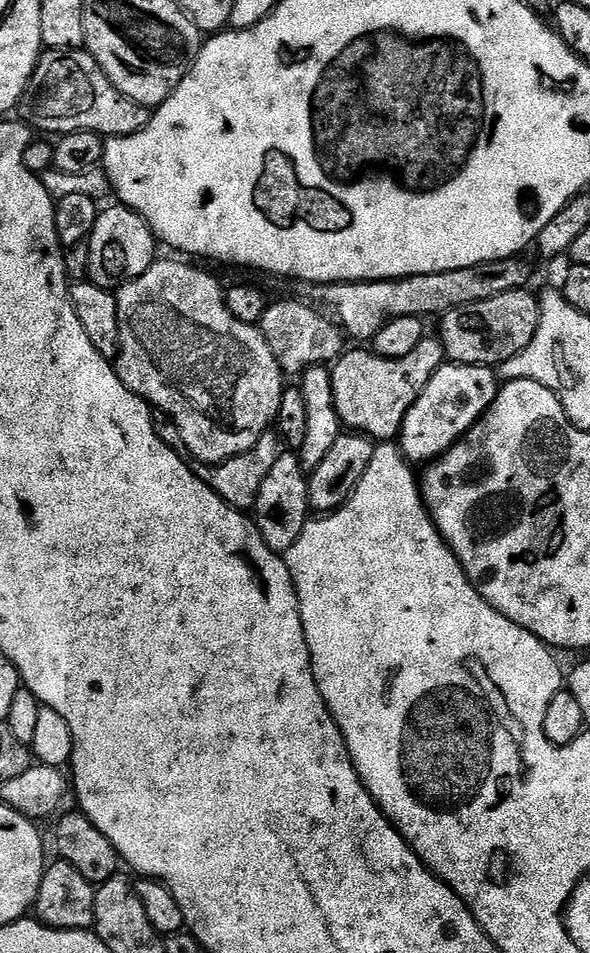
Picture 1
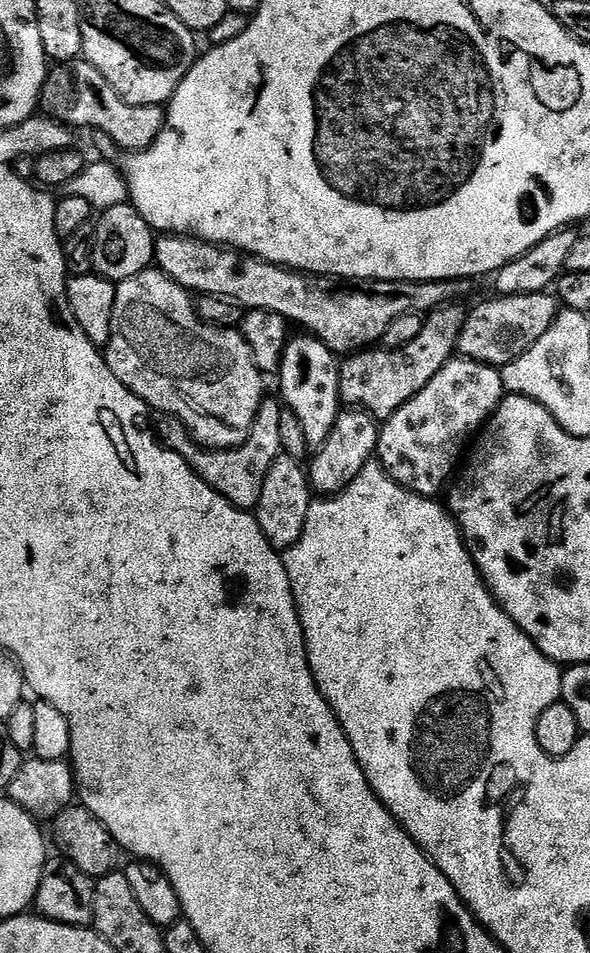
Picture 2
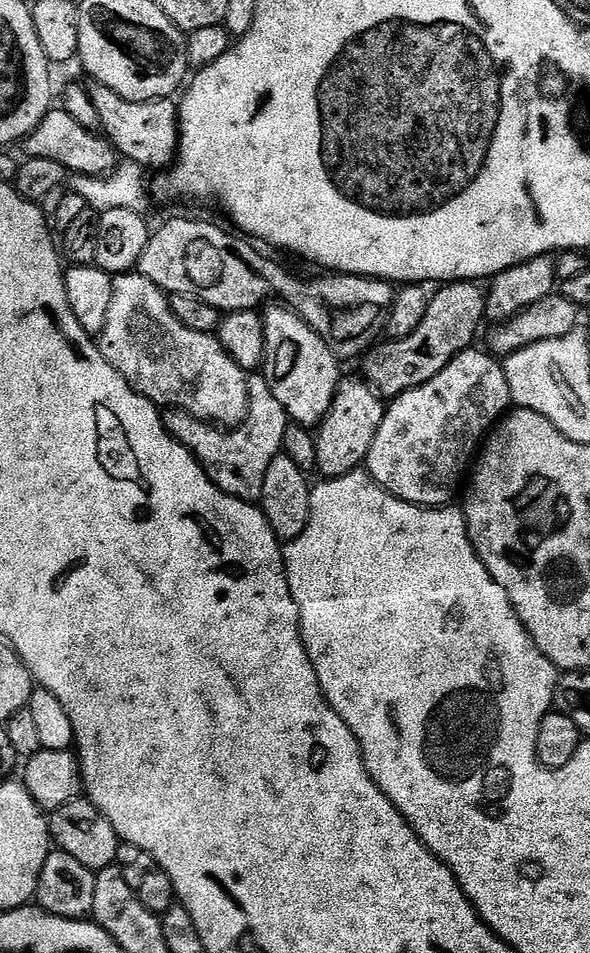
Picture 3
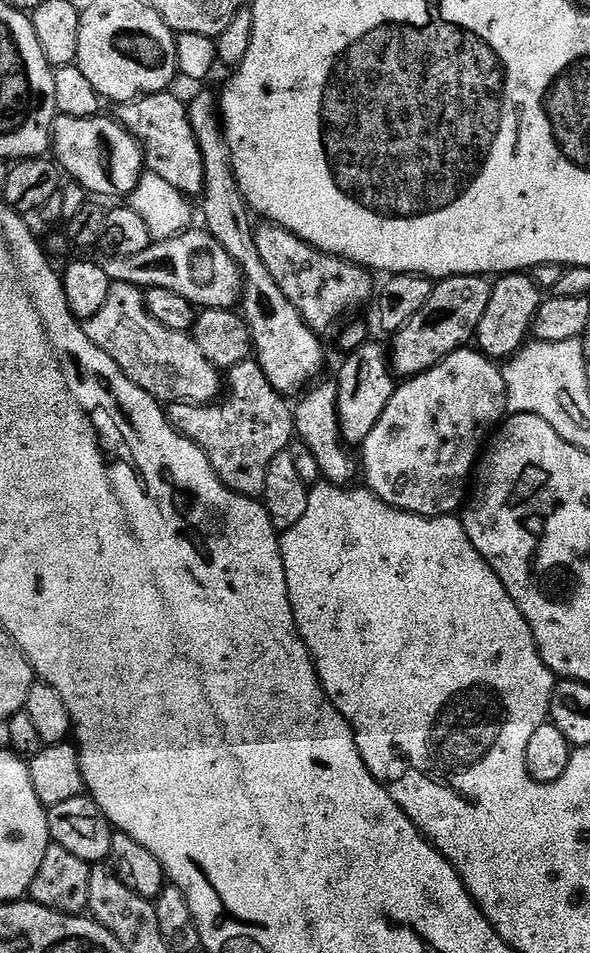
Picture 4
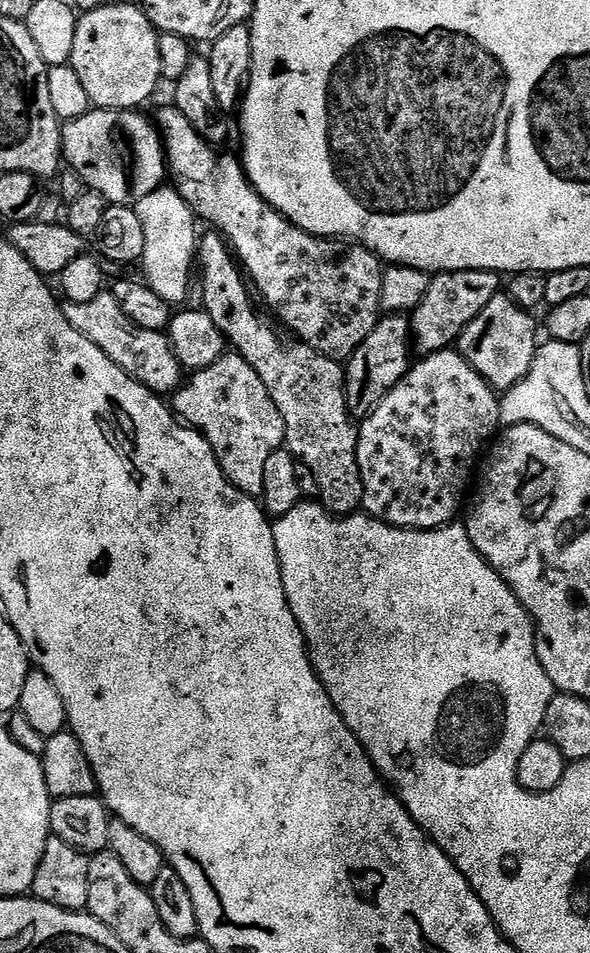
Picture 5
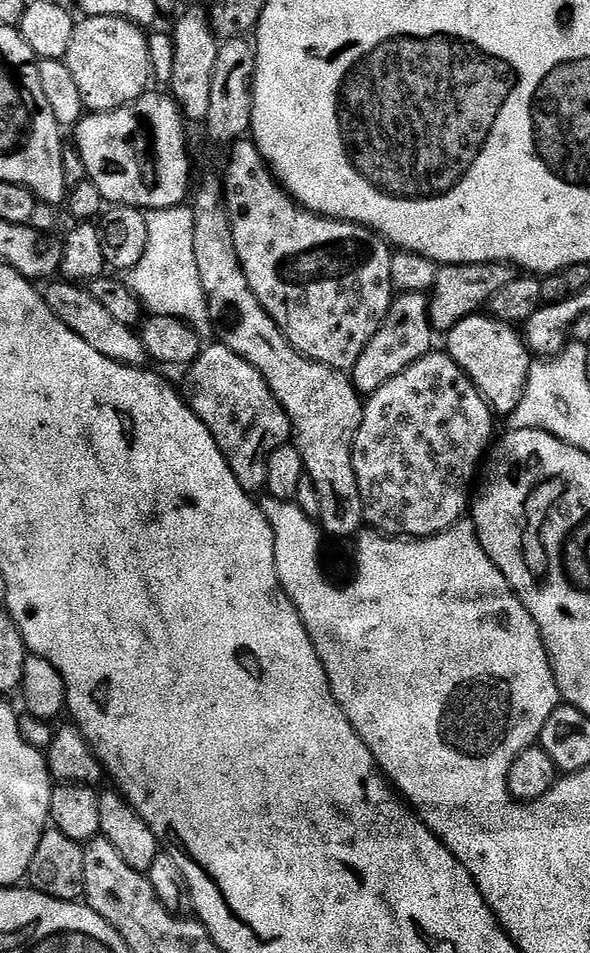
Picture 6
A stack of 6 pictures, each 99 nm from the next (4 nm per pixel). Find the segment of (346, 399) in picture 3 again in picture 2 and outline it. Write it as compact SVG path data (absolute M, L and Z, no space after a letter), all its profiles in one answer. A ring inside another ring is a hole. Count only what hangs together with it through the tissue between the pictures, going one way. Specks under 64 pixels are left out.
M344 410L334 422L334 430L330 430L330 438L324 445L315 449L310 463L307 465L308 483L313 493L327 498L341 492L358 474L362 474L362 466L376 455L380 429L376 417L363 410Z

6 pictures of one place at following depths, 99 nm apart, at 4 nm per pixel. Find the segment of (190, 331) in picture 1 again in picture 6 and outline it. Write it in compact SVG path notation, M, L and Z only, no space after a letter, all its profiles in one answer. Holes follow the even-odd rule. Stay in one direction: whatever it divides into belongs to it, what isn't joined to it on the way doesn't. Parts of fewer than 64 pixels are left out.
M52 282L47 285L47 287L49 286L48 292L46 288L43 298L50 306L50 310L54 310L54 314L62 322L66 322L66 326L70 326L70 330L74 330L74 334L78 334L78 338L82 338L82 342L90 342L90 346L94 346L94 350L98 350L98 354L106 354L106 358L119 364L140 366L145 363L144 344L133 329L122 326L122 322L117 322L87 290L82 290L79 283L56 283Z

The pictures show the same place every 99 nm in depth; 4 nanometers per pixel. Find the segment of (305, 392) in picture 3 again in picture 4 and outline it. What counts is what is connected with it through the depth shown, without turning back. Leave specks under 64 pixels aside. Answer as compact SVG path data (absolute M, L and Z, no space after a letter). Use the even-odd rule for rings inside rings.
M214 91L200 92L193 100L187 101L190 126L194 130L194 138L198 138L198 150L202 150L204 166L204 220L206 231L220 243L236 260L240 273L244 275L244 291L242 293L242 315L252 332L254 356L261 370L266 374L270 386L276 392L300 394L305 391L321 375L324 368L324 348L320 345L321 337L298 314L298 310L286 294L278 287L278 282L266 270L266 262L262 262L262 254L258 254L256 228L253 213L236 181L232 169L232 155L224 137L224 126L218 115L218 96Z

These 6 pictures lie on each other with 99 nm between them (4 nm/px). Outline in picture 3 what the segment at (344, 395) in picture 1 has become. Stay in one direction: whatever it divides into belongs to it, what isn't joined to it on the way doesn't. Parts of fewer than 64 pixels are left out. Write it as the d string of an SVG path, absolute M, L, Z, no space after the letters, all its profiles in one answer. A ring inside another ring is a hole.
M453 280L437 288L440 289L431 293L426 318L422 318L418 330L414 330L412 334L406 334L406 338L381 339L381 344L379 342L373 343L370 351L363 357L363 360L365 359L364 372L362 372L363 379L367 380L380 393L381 397L395 398L406 390L430 382L430 378L434 378L434 374L442 371L457 354L467 352L473 347L472 339L475 338L480 323L485 323L486 320L484 315L485 289L479 283L471 280Z

